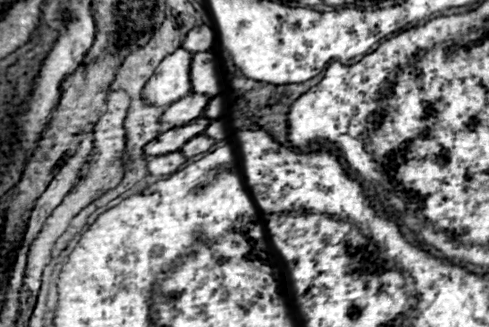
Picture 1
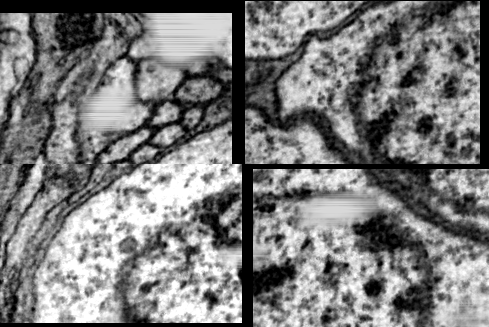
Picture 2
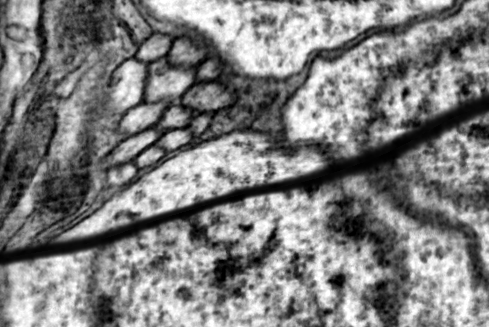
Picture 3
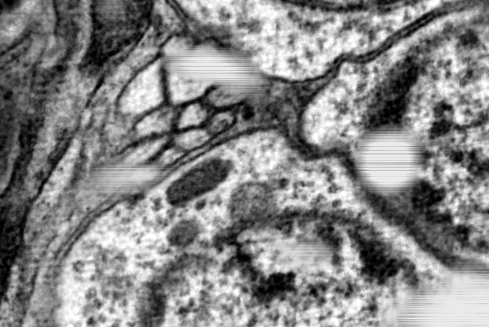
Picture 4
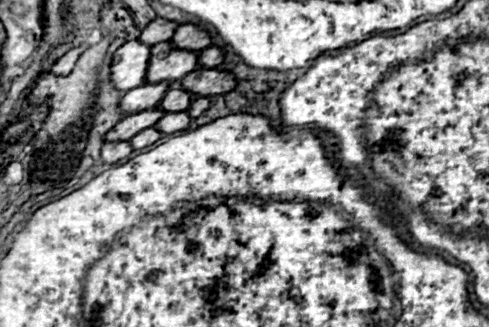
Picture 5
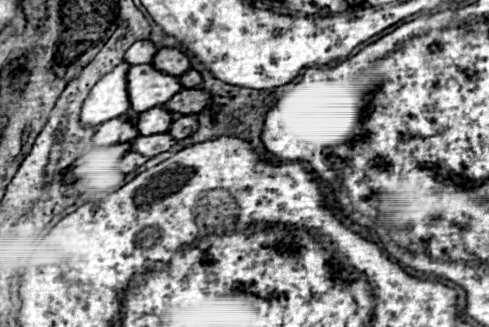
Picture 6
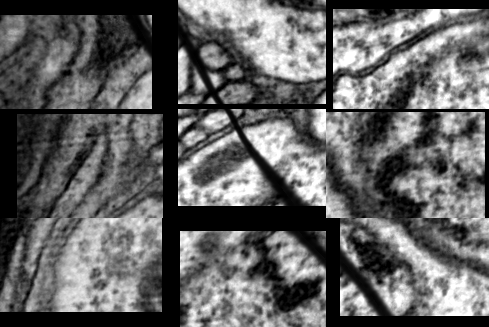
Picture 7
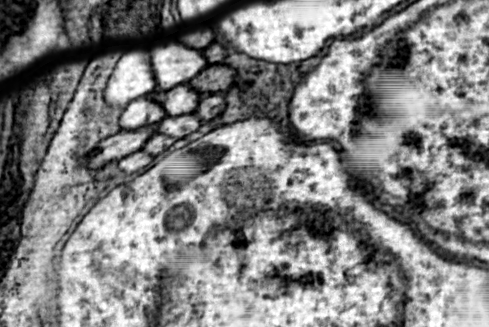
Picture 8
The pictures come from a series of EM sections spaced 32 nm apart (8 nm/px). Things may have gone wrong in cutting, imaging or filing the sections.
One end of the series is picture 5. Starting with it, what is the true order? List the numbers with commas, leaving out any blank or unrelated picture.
5, 3, 2, 1, 7, 4, 6, 8

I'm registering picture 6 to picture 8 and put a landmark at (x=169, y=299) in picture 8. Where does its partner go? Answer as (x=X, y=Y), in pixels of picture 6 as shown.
(x=134, y=311)

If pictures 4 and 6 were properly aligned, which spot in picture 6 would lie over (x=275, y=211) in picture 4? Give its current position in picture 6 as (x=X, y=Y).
(x=239, y=217)

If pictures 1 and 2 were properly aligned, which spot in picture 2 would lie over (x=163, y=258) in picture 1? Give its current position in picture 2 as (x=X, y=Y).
(x=134, y=251)

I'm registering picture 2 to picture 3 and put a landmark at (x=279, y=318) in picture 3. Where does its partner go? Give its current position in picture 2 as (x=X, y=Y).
(x=315, y=326)

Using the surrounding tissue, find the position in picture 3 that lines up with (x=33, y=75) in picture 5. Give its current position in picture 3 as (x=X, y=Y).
(x=34, y=97)

